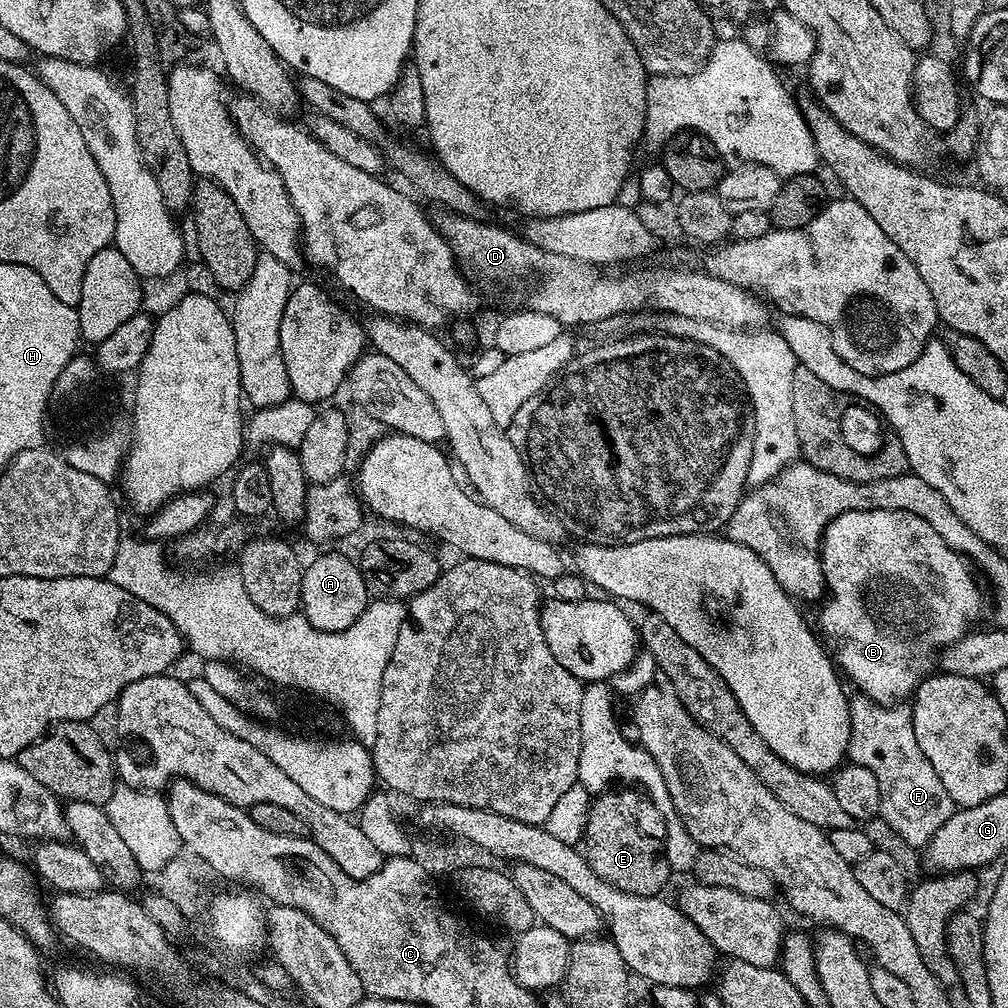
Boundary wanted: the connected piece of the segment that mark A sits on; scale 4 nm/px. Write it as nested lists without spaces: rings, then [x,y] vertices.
[[[324,552],[317,560],[312,560],[309,564],[307,561],[306,567],[304,568],[304,577],[302,578],[300,606],[302,614],[310,622],[310,626],[314,626],[323,632],[346,630],[346,626],[354,626],[354,622],[358,622],[362,610],[366,610],[369,602],[370,597],[366,590],[366,582],[360,573],[359,563],[353,557],[351,560],[350,557],[343,556],[340,552]]]

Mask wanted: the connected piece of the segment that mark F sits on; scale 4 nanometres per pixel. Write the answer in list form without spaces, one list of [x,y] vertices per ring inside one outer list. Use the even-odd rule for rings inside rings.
[[[856,694],[851,697],[848,705],[850,710],[850,742],[848,743],[847,759],[858,766],[866,766],[874,779],[878,781],[878,791],[882,793],[879,819],[888,823],[888,828],[904,844],[916,850],[923,849],[930,842],[938,828],[953,814],[954,805],[950,794],[946,794],[946,786],[934,774],[934,766],[922,754],[922,746],[918,746],[918,738],[914,738],[912,710],[904,702],[881,702],[869,696]]]

